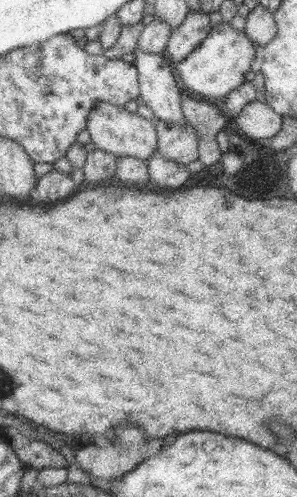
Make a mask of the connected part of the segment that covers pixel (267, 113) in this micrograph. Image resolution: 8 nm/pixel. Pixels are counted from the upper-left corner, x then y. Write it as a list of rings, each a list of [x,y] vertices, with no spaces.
[[[251,101],[244,104],[240,113],[234,118],[236,127],[248,138],[270,139],[281,128],[281,118],[268,104]]]

